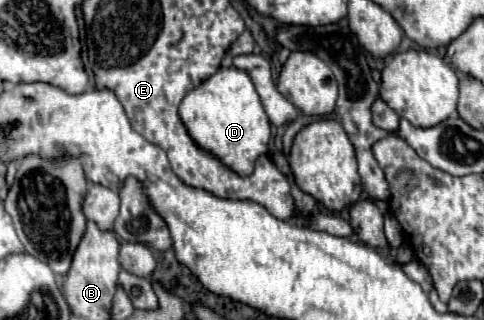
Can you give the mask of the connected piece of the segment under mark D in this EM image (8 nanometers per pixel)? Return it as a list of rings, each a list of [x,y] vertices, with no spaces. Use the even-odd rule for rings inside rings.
[[[222,67],[200,87],[192,89],[180,103],[180,117],[192,139],[196,139],[206,151],[212,151],[212,155],[232,167],[238,175],[250,175],[254,171],[254,161],[268,151],[272,137],[270,121],[250,75],[242,69]]]

